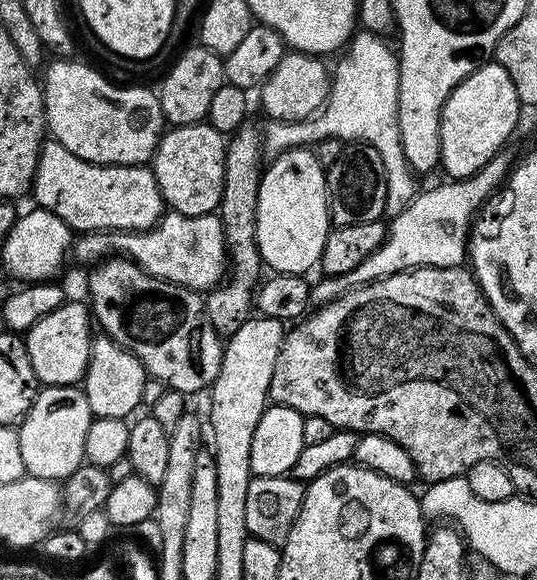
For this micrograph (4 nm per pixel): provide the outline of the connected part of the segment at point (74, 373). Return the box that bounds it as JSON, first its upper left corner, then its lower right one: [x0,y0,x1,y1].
[25,299,92,386]

